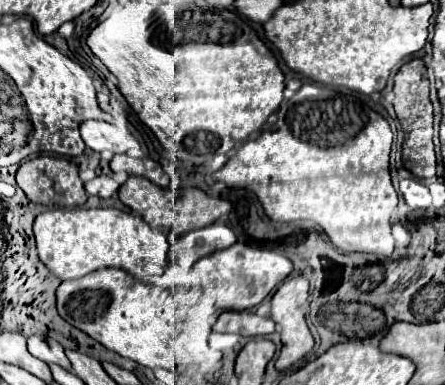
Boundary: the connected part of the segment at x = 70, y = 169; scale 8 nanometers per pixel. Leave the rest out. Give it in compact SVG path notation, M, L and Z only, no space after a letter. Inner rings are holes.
M40 155L22 163L16 173L16 183L32 203L40 203L48 207L80 207L88 199L84 191L84 183L78 175L78 165L64 157Z

